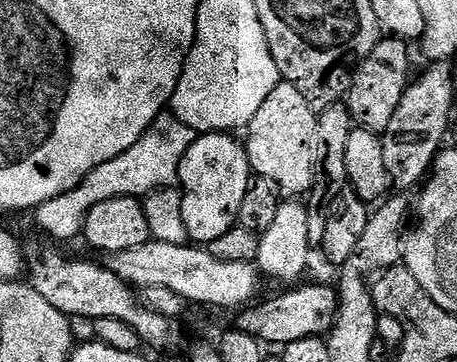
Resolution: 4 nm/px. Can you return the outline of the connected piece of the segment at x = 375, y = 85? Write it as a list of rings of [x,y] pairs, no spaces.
[[[383,37],[373,49],[373,53],[369,53],[369,57],[359,63],[345,100],[347,108],[351,110],[355,127],[363,127],[366,131],[376,133],[389,129],[393,112],[397,110],[397,105],[401,105],[401,97],[407,92],[413,79],[411,55],[407,52],[407,47],[408,44],[402,39]]]

